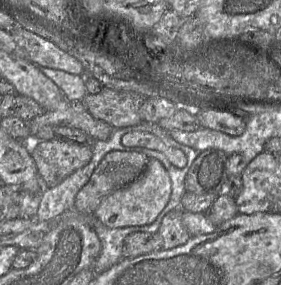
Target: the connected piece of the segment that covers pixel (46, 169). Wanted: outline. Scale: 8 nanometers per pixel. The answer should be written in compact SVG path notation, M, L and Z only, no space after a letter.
M31 139L27 144L44 188L58 185L66 177L89 163L90 143Z

